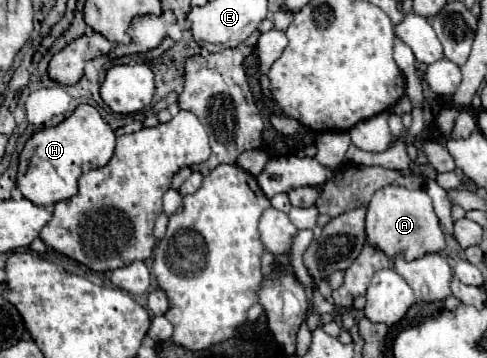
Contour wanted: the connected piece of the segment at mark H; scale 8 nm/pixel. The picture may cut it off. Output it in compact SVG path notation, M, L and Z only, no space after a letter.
M78 105L76 111L56 127L36 131L20 153L18 189L36 205L56 205L78 193L78 179L90 171L104 167L114 155L116 135L102 119L96 107Z

